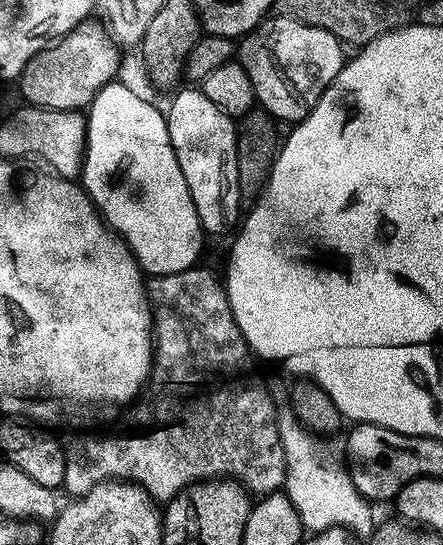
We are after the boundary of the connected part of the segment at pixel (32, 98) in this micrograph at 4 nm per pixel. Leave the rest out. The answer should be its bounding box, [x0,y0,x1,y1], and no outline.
[17,18,120,112]

